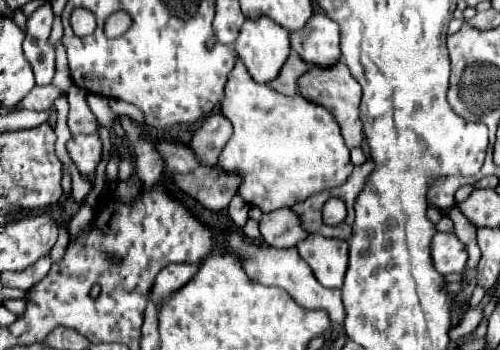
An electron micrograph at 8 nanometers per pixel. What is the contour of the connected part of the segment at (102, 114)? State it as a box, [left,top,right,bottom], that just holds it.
[87,92,113,128]

